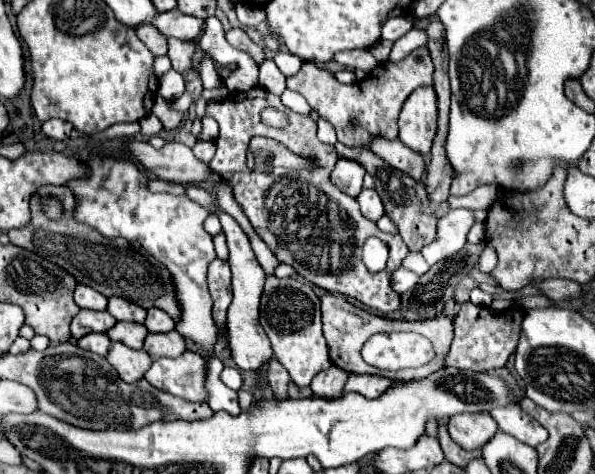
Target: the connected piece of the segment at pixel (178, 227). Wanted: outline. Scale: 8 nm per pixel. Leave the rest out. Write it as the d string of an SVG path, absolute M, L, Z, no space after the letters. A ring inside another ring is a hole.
M95 157L89 163L91 175L87 179L67 183L75 197L79 199L73 217L95 227L103 237L125 237L131 243L139 243L147 253L161 261L173 275L177 287L177 299L181 303L181 321L177 321L177 331L183 337L193 339L205 351L213 351L217 327L211 317L211 295L207 289L207 265L215 259L213 239L203 229L203 221L209 215L205 207L187 199L187 195L175 197L167 193L149 193L139 187L139 165L131 159L101 159ZM121 175L131 175L131 179L121 181Z

